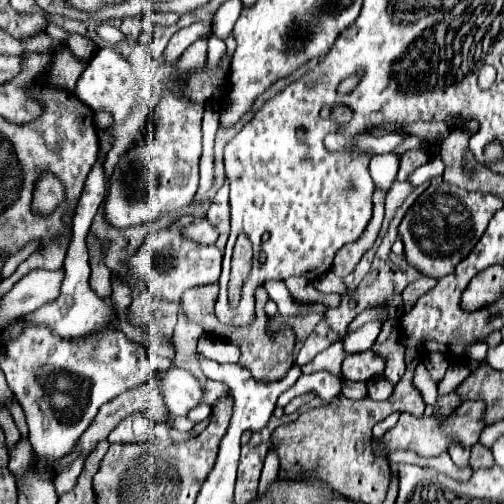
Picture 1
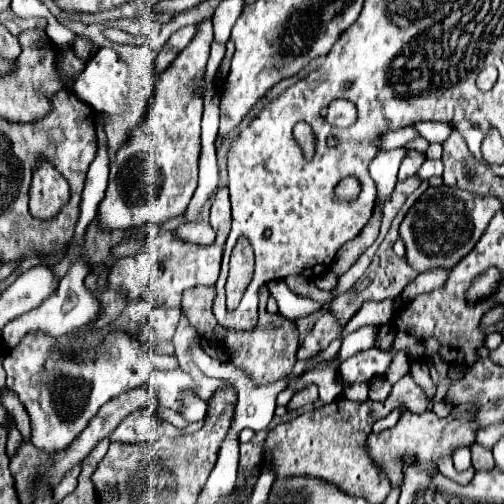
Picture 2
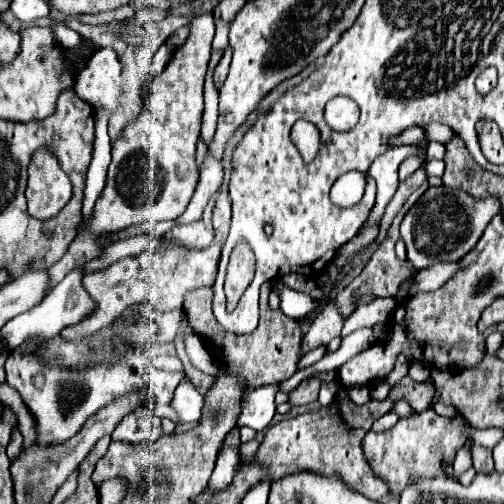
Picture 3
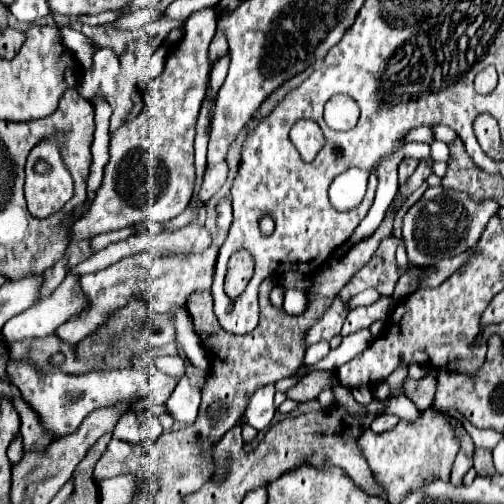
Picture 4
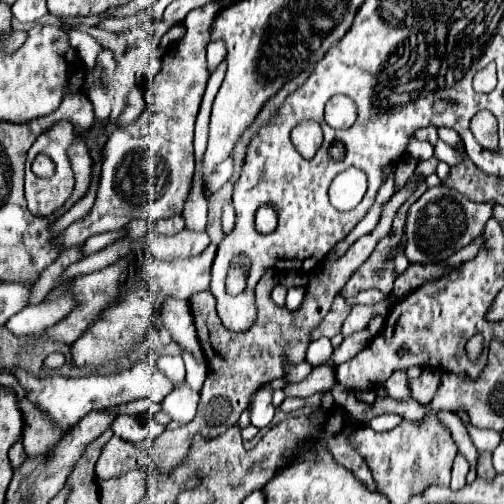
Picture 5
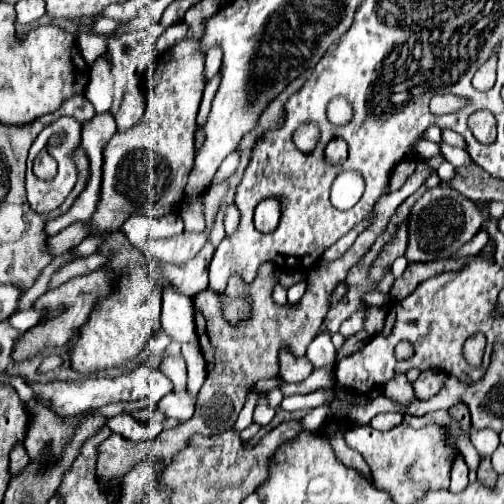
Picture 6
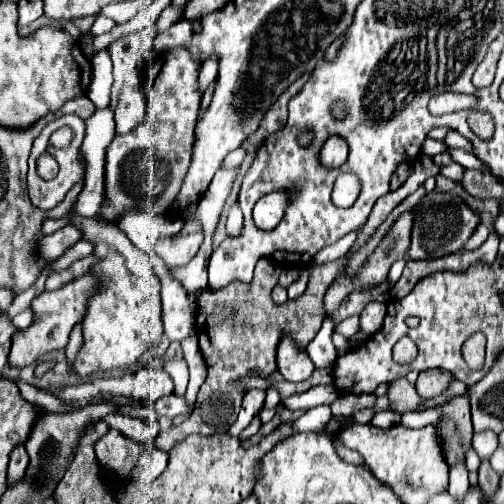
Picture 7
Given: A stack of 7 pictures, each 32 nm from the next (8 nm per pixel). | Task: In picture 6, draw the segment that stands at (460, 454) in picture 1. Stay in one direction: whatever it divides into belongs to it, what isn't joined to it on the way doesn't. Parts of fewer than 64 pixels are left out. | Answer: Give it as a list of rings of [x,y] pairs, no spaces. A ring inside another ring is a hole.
[[[456,458],[456,462],[452,464],[452,474],[450,474],[450,492],[452,494],[460,494],[464,492],[464,488],[468,486],[468,468],[466,462],[462,458]]]

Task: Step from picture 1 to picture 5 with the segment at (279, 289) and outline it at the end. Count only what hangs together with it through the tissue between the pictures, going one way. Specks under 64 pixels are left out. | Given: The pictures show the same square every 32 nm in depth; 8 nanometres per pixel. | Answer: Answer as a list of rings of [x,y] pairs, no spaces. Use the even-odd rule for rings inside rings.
[[[298,287],[290,288],[287,291],[286,295],[286,308],[288,310],[298,310],[298,306],[300,306],[300,302],[302,302],[302,298],[305,295],[305,288]]]

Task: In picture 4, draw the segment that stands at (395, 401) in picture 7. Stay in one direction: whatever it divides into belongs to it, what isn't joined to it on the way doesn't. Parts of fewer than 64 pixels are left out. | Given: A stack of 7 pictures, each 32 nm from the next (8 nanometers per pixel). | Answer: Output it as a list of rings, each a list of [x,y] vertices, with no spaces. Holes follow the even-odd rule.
[[[396,368],[396,372],[392,372],[392,376],[388,376],[386,384],[390,388],[392,396],[404,396],[404,380],[406,380],[406,368]]]

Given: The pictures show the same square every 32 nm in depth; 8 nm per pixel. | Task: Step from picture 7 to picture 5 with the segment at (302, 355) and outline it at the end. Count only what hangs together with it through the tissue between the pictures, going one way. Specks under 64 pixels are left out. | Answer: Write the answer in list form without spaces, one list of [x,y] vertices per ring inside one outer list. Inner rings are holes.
[[[288,360],[284,362],[284,378],[290,380],[290,382],[300,382],[300,380],[304,380],[310,372],[312,372],[312,366],[310,366],[306,360],[302,360],[300,364],[290,364]]]

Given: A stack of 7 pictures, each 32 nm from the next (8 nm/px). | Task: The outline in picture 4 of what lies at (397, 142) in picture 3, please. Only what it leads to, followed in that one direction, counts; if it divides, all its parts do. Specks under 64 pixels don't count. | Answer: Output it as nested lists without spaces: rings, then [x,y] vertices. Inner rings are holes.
[[[422,126],[422,128],[414,128],[410,134],[406,134],[406,142],[428,142],[432,144],[434,142],[434,134],[432,134],[432,128],[430,126]]]

